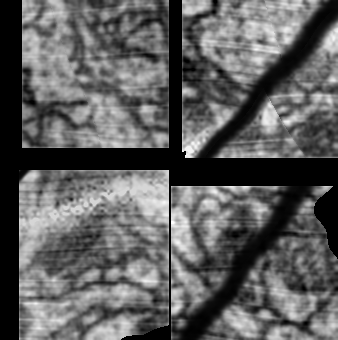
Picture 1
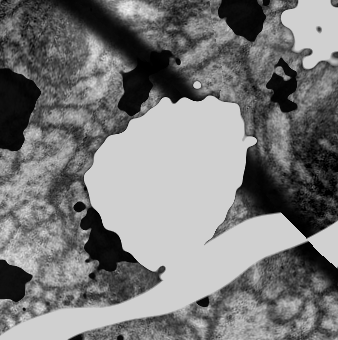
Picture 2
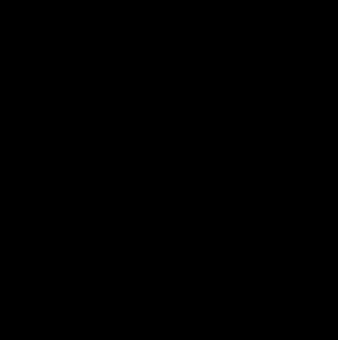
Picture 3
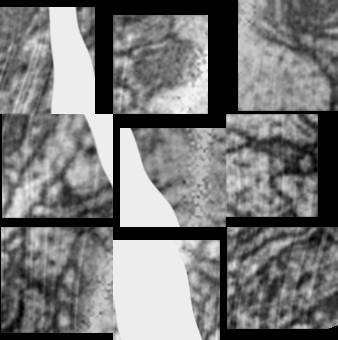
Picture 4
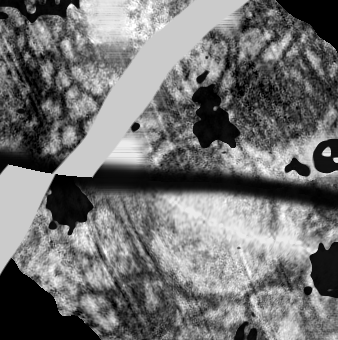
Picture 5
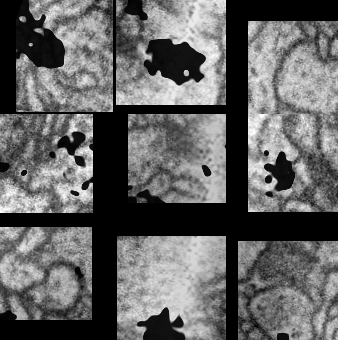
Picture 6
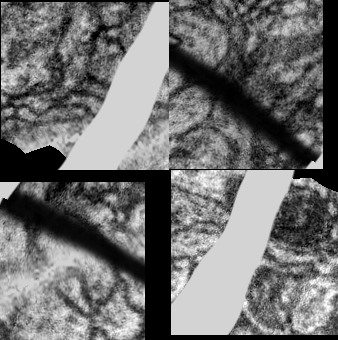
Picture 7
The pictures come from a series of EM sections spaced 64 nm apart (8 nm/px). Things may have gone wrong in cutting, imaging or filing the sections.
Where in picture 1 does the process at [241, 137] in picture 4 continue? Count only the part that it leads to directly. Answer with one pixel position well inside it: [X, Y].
[151, 115]

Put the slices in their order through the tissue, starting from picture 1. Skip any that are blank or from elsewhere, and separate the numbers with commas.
1, 7, 6, 4, 2, 5

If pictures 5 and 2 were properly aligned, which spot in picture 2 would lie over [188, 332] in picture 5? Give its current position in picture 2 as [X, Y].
[296, 164]

